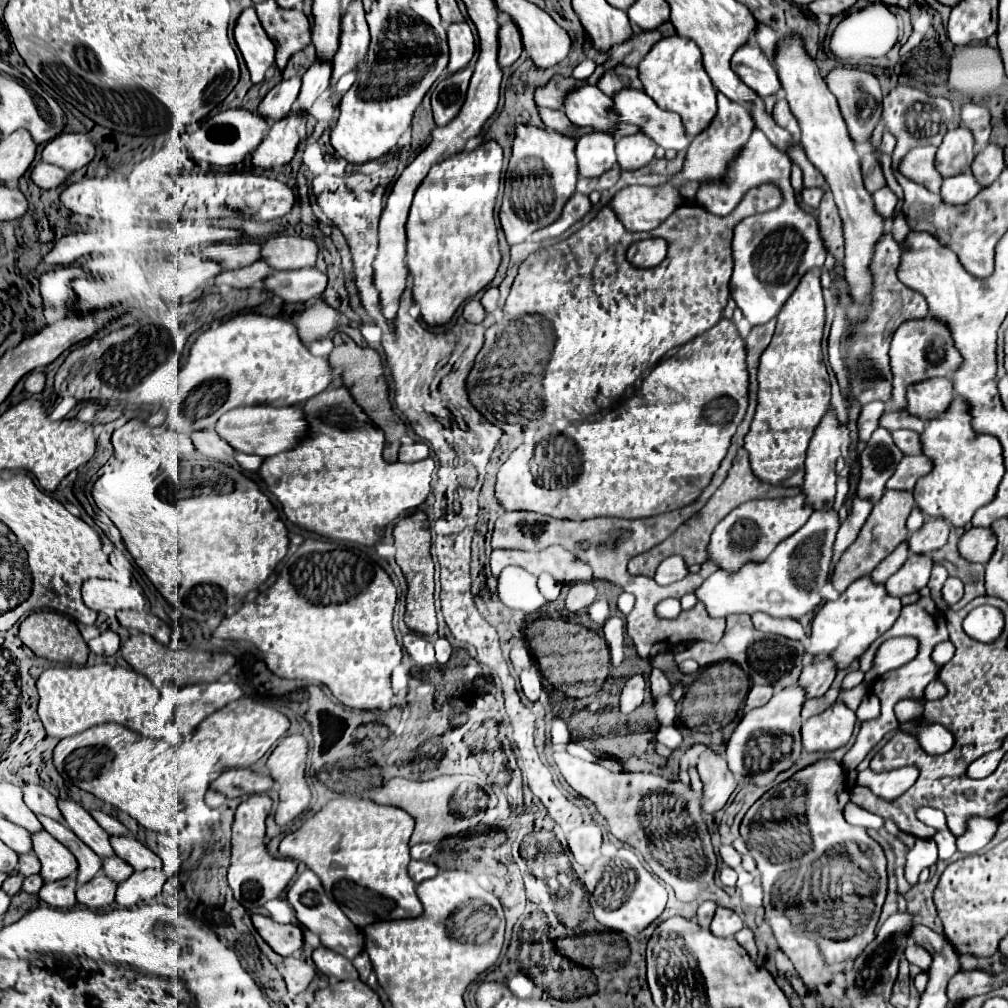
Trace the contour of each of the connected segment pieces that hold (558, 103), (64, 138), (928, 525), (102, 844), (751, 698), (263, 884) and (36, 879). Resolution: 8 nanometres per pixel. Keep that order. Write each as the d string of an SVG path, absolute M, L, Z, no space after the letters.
M601 66L593 72L593 76L587 82L579 82L575 78L565 78L565 76L553 76L545 86L537 86L535 88L535 104L537 106L545 106L551 110L561 110L563 108L563 100L565 96L575 88L575 86L583 86L583 84L597 84L597 78L601 78L605 70L601 70Z
M63 132L57 138L49 140L43 148L39 158L47 164L55 164L65 172L75 172L87 166L95 156L95 144L77 132Z
M929 518L921 530L913 532L907 540L909 552L913 554L931 554L933 550L939 550L949 536L949 524L941 518Z
M59 800L59 810L65 818L65 824L101 858L113 856L113 848L109 844L109 834L93 820L93 816L83 810L73 800Z
M753 686L749 696L747 696L747 710L763 706L765 702L769 702L771 696L773 696L773 688L771 686Z
M257 794L257 796L249 796L247 800L243 800L235 812L235 820L233 820L233 838L231 838L231 866L229 866L229 886L235 894L235 900L255 912L257 908L261 908L267 900L277 898L289 884L289 880L293 878L297 864L293 860L285 860L285 858L273 858L265 844L263 844L263 836L265 836L265 818L271 812L271 798L265 794Z
M33 874L33 876L27 876L23 880L23 888L21 890L27 892L27 894L37 894L41 890L41 886L43 886L43 878L39 874Z

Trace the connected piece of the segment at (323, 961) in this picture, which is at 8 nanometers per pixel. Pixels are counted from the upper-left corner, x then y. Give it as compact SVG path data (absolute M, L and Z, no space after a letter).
M317 948L313 952L313 962L317 966L319 972L323 972L329 978L337 978L337 980L355 980L359 978L355 966L351 964L351 960L343 958L341 954L329 950L329 948Z

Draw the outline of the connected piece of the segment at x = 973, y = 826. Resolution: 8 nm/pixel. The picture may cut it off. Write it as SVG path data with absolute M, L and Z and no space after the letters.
M973 816L967 822L967 830L963 836L957 838L957 848L963 854L977 854L981 852L995 836L999 826L999 818L981 818Z

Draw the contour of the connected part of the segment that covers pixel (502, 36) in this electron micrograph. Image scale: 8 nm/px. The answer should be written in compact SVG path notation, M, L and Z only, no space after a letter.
M509 20L505 26L499 28L499 66L507 68L521 56L521 34L517 26Z

